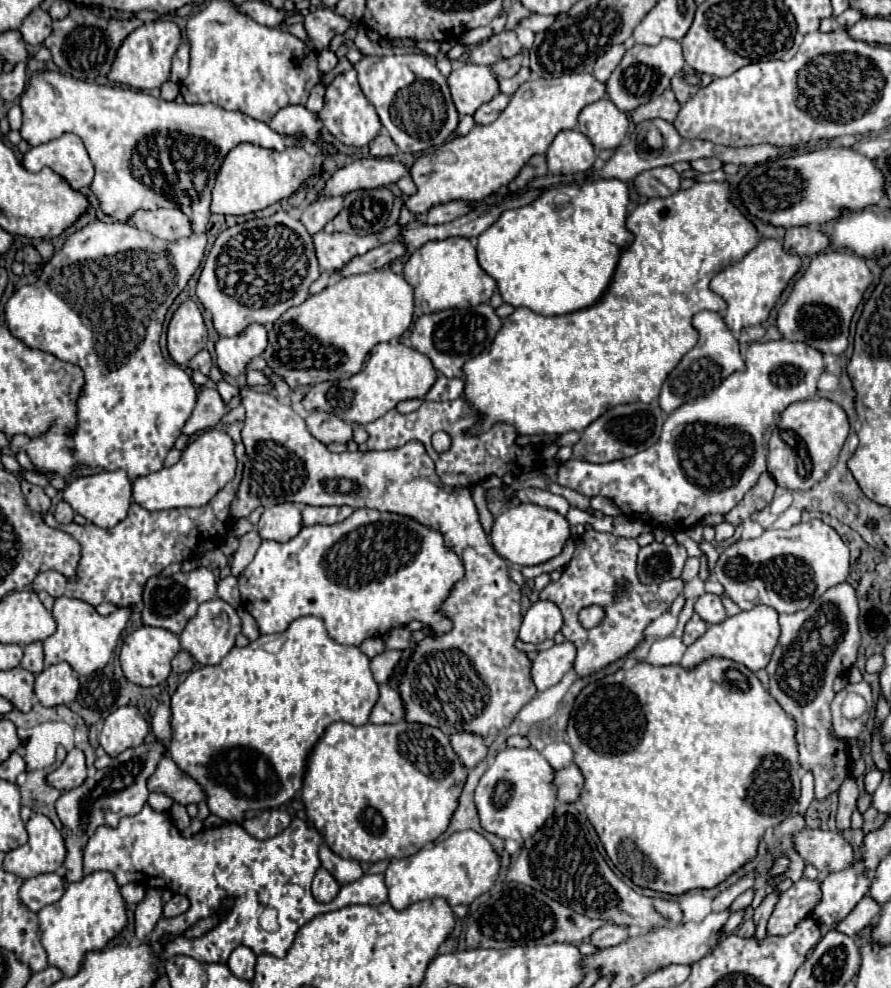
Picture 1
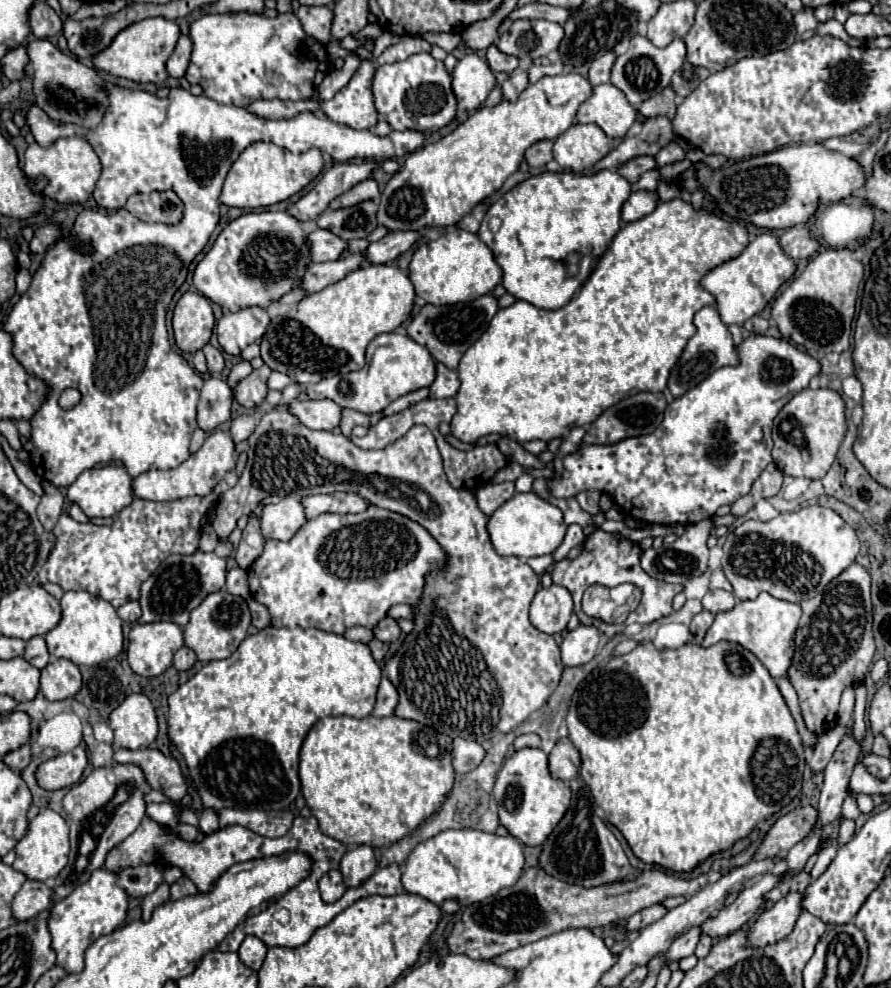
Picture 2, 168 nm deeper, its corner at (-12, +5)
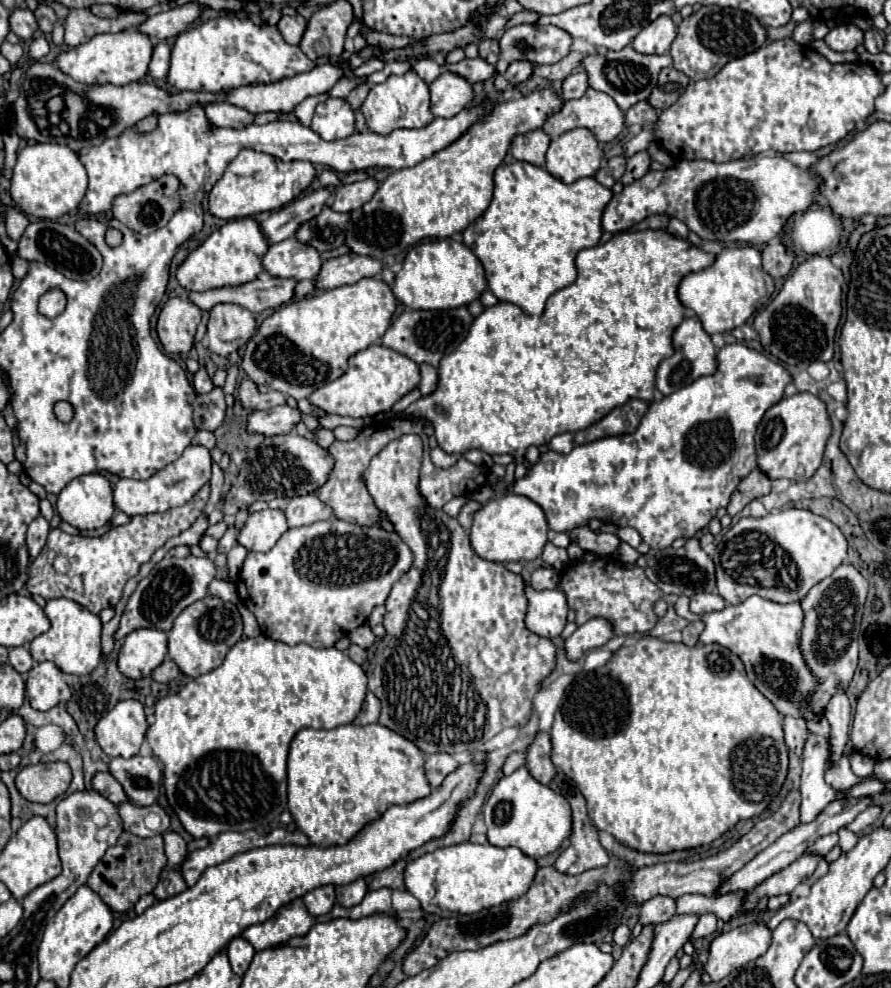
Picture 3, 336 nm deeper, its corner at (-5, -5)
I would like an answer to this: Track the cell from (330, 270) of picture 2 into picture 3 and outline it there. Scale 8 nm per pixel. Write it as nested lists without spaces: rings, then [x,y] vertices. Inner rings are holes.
[[[263,274],[259,276],[259,280],[243,284],[239,288],[215,288],[211,292],[201,292],[201,294],[191,292],[189,298],[201,310],[211,310],[219,302],[229,302],[229,304],[239,304],[257,314],[263,310],[275,310],[289,304],[295,296],[295,286],[297,282],[291,278]]]

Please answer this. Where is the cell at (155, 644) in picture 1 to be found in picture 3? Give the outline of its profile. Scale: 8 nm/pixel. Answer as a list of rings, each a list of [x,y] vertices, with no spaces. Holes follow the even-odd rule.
[[[153,628],[131,632],[119,650],[119,672],[131,680],[149,676],[167,656],[167,634]]]

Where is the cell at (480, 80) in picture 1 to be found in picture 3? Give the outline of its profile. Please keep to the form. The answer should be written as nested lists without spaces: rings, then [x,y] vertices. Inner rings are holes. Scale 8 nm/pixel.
[[[441,72],[441,76],[429,84],[431,88],[431,112],[433,116],[453,118],[465,110],[473,100],[473,86],[455,72]]]

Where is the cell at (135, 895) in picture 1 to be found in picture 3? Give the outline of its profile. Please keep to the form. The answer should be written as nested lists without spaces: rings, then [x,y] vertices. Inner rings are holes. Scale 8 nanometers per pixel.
[[[125,832],[119,838],[119,844],[111,846],[105,852],[103,860],[99,860],[99,864],[95,866],[93,874],[87,880],[87,886],[95,890],[111,910],[127,912],[135,906],[135,902],[141,896],[151,894],[155,890],[165,868],[167,868],[167,856],[163,850],[163,836],[139,838]]]

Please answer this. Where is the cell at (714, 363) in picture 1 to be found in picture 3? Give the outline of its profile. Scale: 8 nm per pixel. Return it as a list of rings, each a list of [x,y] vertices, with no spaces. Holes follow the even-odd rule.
[[[689,316],[677,326],[677,330],[673,334],[673,344],[675,344],[673,356],[665,358],[657,368],[657,390],[663,396],[669,396],[679,388],[689,386],[693,380],[697,380],[701,376],[715,374],[715,370],[717,370],[717,360],[715,360],[717,348],[713,346],[711,336],[703,330],[703,326],[701,326],[697,316]]]

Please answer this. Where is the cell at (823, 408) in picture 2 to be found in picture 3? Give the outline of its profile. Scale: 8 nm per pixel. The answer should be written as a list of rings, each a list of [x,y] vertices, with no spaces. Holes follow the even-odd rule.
[[[809,392],[783,398],[779,404],[769,408],[757,428],[757,462],[759,468],[773,480],[789,478],[793,482],[803,482],[811,478],[823,462],[823,452],[827,440],[831,438],[831,420],[823,400]]]

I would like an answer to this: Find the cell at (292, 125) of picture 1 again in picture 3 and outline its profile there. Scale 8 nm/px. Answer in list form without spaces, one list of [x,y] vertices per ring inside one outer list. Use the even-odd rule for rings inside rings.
[[[227,102],[203,104],[203,110],[209,122],[217,128],[245,128],[247,124],[255,122],[253,112],[247,112],[245,108],[235,108],[233,104],[227,104]]]

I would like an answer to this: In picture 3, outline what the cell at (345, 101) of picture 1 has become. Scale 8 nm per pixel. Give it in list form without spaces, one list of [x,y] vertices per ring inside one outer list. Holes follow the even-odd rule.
[[[329,98],[315,108],[311,130],[323,140],[347,138],[355,132],[355,110],[345,98]]]

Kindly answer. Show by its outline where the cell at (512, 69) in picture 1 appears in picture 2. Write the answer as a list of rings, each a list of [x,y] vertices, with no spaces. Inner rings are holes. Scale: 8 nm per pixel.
[[[496,44],[488,46],[484,58],[492,72],[512,72],[518,66],[518,58],[510,58],[508,54],[502,54]]]

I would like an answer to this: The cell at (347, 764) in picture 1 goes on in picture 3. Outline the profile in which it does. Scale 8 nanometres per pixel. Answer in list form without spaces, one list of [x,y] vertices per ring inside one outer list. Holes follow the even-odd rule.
[[[347,724],[333,730],[301,730],[289,748],[289,810],[311,844],[331,848],[351,842],[393,804],[411,804],[431,794],[423,752],[381,724]]]

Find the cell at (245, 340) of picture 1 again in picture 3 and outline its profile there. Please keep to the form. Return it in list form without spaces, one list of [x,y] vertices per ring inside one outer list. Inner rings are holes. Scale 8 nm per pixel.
[[[217,304],[211,308],[207,324],[209,350],[219,356],[229,356],[247,342],[257,330],[253,312],[237,304]]]

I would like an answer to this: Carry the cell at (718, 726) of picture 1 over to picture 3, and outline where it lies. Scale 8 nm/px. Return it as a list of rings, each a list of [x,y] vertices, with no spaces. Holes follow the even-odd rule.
[[[651,636],[639,638],[635,644],[619,648],[605,666],[589,674],[577,676],[567,686],[563,700],[555,712],[551,742],[553,742],[553,756],[551,756],[553,764],[561,768],[565,776],[571,778],[575,786],[581,790],[581,794],[587,800],[589,816],[597,826],[597,830],[609,832],[611,836],[615,836],[617,842],[645,854],[667,854],[673,850],[691,850],[703,844],[711,844],[717,838],[721,838],[725,832],[729,832],[739,820],[749,820],[763,814],[781,792],[789,766],[789,758],[787,758],[789,750],[783,738],[783,718],[777,712],[777,708],[751,684],[739,656],[735,656],[729,648],[723,648],[719,644],[709,644],[709,646],[697,644],[693,648],[687,648],[685,644],[661,642],[659,638],[651,638]]]

